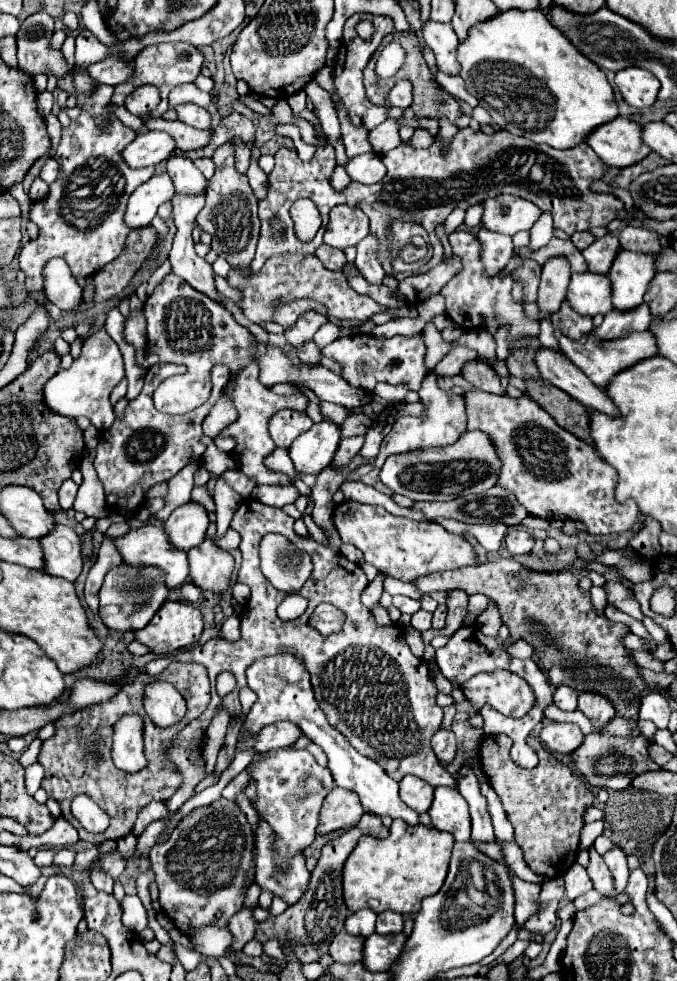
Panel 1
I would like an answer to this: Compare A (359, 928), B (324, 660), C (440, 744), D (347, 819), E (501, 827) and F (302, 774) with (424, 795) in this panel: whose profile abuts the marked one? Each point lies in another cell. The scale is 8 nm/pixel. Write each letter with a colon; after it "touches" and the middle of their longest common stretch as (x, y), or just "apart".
A: apart
B: touches (418, 777)
C: apart
D: apart
E: apart
F: apart

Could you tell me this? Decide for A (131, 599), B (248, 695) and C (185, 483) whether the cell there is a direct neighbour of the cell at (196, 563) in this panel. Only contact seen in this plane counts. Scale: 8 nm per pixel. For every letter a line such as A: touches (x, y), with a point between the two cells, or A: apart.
A: apart
B: apart
C: apart

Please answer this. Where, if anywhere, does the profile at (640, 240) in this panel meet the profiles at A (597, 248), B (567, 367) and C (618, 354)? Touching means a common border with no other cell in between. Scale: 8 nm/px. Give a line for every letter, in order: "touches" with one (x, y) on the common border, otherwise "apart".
A: touches (618, 240)
B: apart
C: apart

